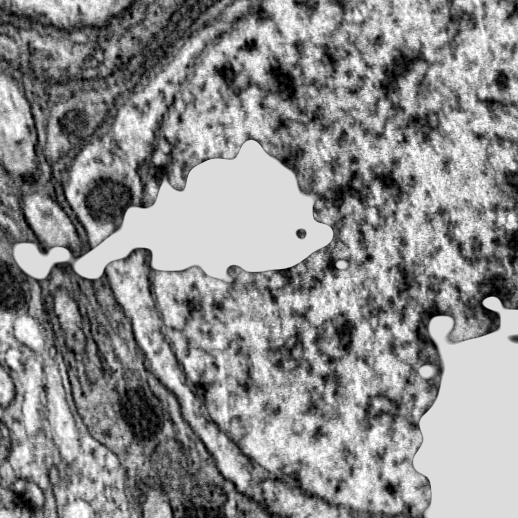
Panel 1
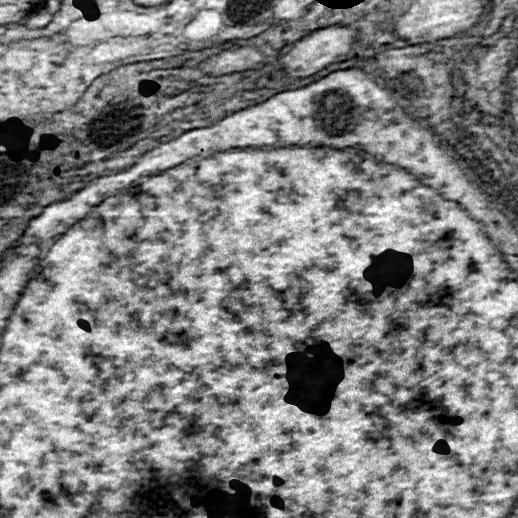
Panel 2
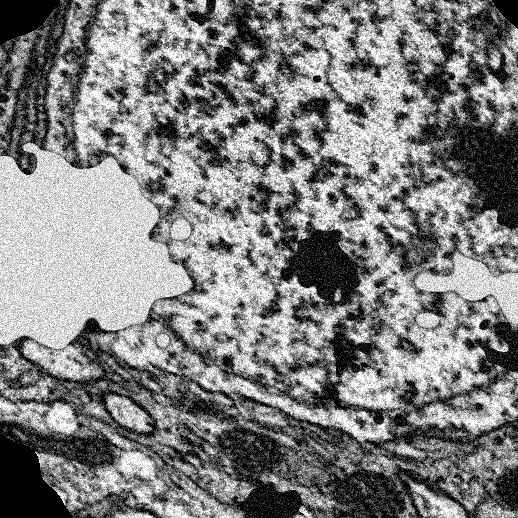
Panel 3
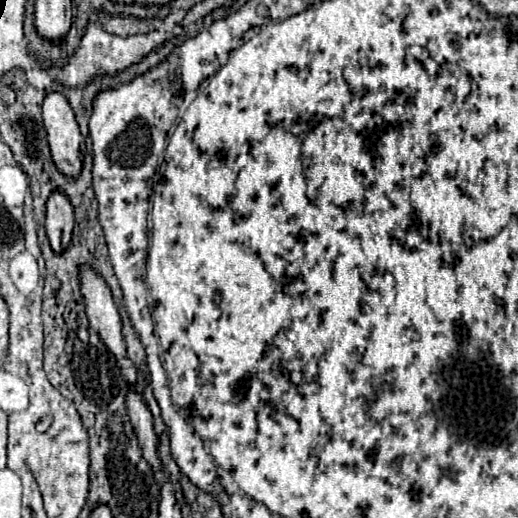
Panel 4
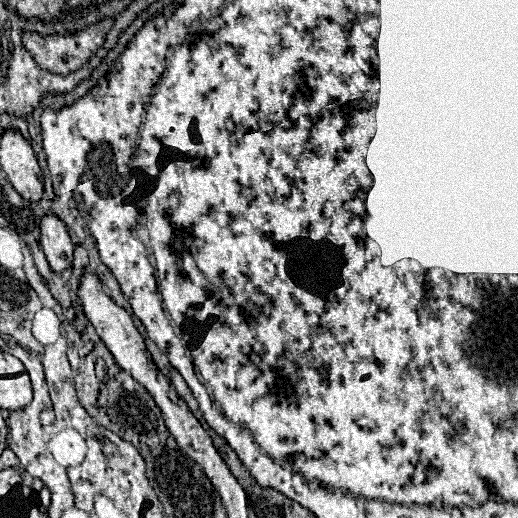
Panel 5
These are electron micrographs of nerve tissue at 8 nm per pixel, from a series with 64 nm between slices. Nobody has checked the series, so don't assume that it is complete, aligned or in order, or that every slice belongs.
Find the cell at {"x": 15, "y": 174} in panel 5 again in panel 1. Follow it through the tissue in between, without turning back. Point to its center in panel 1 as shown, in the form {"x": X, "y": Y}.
{"x": 54, "y": 230}

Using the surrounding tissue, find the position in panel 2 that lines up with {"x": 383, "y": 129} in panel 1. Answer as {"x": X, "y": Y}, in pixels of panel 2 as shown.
{"x": 379, "y": 393}

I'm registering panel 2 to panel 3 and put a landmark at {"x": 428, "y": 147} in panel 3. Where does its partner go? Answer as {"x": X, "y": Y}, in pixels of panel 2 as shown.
{"x": 214, "y": 459}

